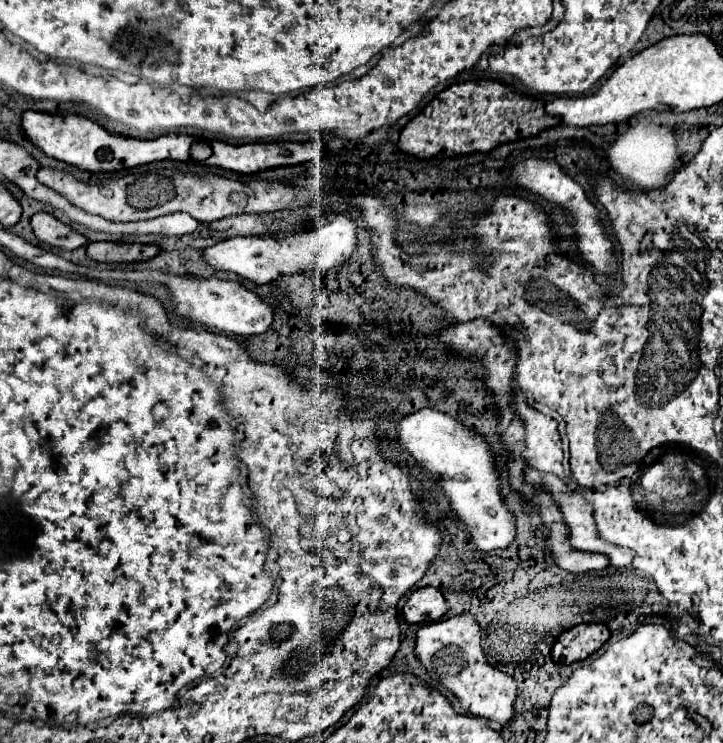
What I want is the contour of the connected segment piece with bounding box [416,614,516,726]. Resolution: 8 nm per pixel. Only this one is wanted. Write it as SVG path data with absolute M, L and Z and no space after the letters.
M460 614L422 626L416 638L416 656L430 676L438 676L442 686L460 698L466 710L504 726L510 724L514 718L516 680L510 674L488 664L480 642L482 640L478 622L468 614Z

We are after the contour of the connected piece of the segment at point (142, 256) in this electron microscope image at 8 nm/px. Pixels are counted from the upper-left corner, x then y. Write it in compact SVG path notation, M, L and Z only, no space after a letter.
M92 242L88 244L88 256L100 262L140 262L154 258L160 252L154 244L116 244L116 242Z

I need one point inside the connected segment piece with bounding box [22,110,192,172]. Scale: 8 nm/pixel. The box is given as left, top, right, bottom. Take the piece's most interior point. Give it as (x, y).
(76, 140)

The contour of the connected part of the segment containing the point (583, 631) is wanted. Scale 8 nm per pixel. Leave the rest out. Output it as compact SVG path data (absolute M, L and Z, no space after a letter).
M578 624L556 638L550 654L556 664L572 664L588 658L608 638L610 632L604 624Z

